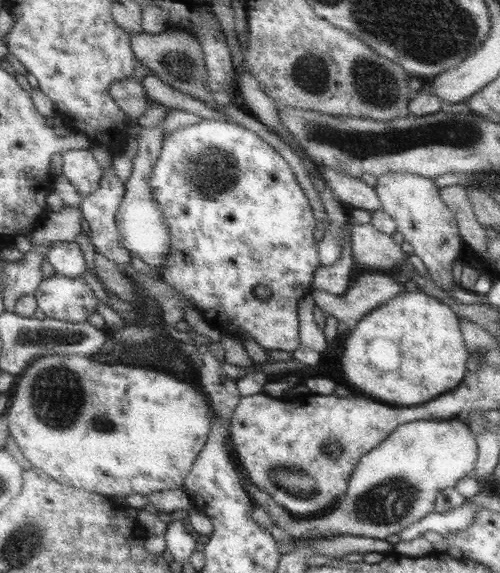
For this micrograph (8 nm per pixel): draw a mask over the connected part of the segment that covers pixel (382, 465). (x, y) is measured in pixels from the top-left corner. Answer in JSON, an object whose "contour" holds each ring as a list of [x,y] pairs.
{"contour":[[[463,416],[450,418],[449,420],[420,419],[406,425],[400,425],[392,435],[389,435],[378,447],[362,456],[360,463],[356,465],[349,479],[348,491],[332,508],[314,515],[316,519],[292,519],[278,501],[274,500],[265,491],[262,491],[253,481],[247,478],[246,472],[238,464],[237,470],[244,489],[253,499],[256,508],[265,509],[275,521],[275,526],[282,527],[282,534],[290,534],[295,537],[320,534],[330,535],[355,535],[362,537],[384,538],[391,533],[399,533],[419,519],[434,512],[435,499],[438,494],[448,486],[455,485],[467,475],[475,475],[478,450],[481,448],[479,438],[472,433],[469,424]]]}

